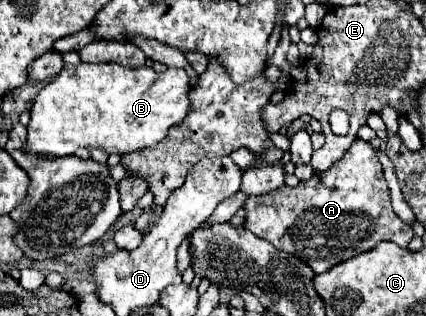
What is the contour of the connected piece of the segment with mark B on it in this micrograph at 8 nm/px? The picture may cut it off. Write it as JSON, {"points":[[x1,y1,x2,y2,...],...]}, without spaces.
{"points":[[79,63,79,65,69,65,65,67,51,83,47,83,35,97,35,103,31,107,31,121,27,125,27,143,25,143,25,151,29,153,37,153,37,155,45,155,45,157,63,157,63,155,73,155,77,151,77,147,101,147,107,153,133,153,145,147,151,147,155,143,159,143,165,135,167,129,171,125,177,125,179,121,183,121,191,109,191,101,189,101,189,93,191,93,191,77,187,75,185,69,167,69,165,73,157,73,153,67,125,67,119,63]]}

